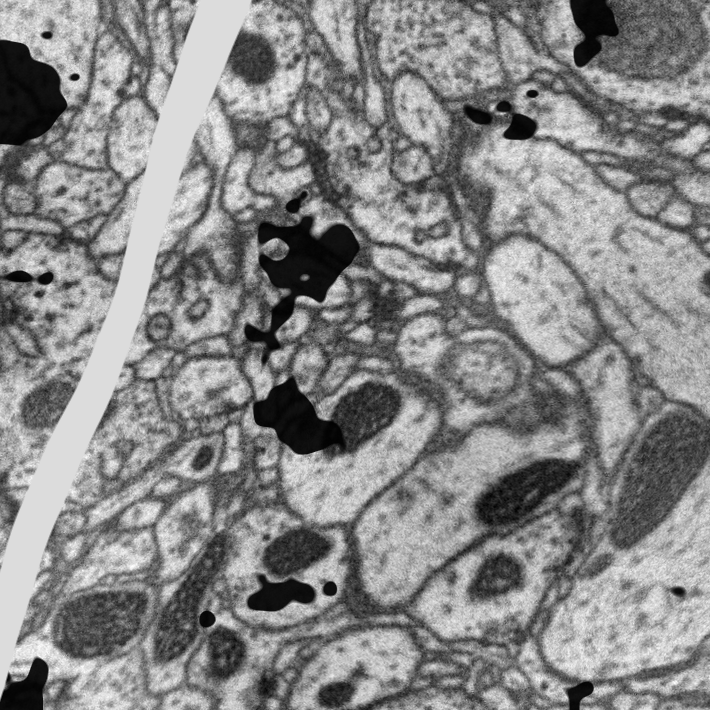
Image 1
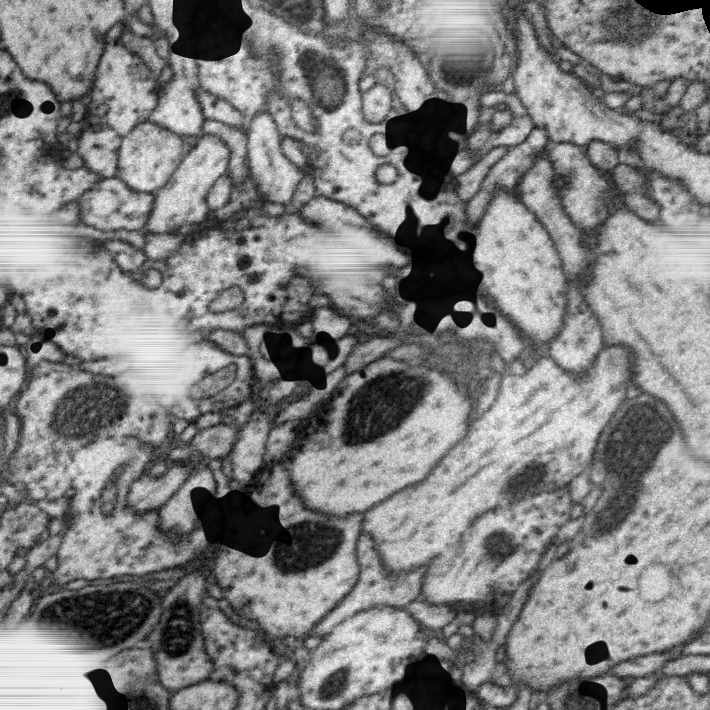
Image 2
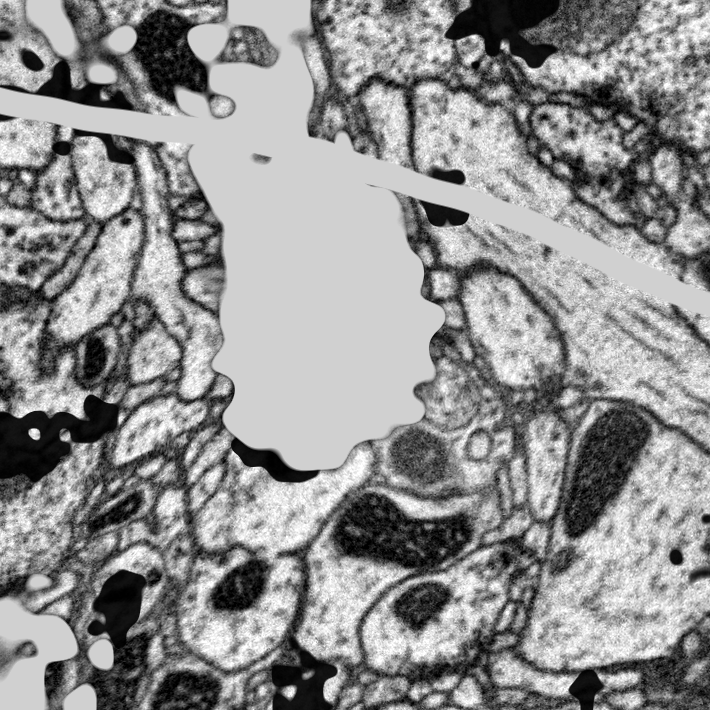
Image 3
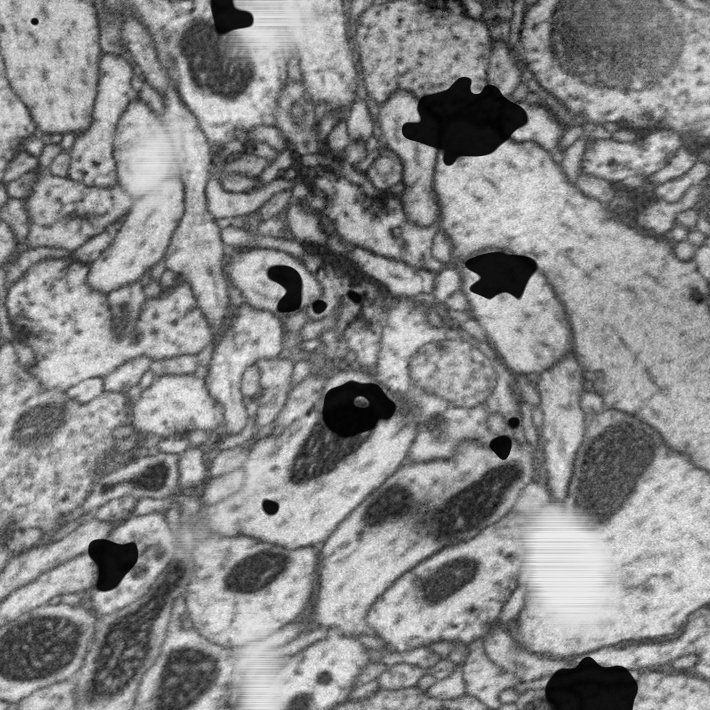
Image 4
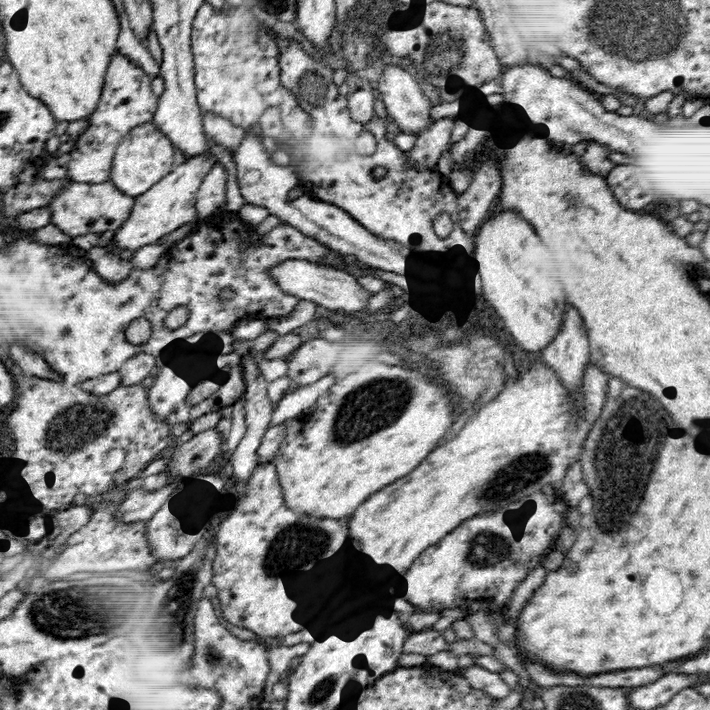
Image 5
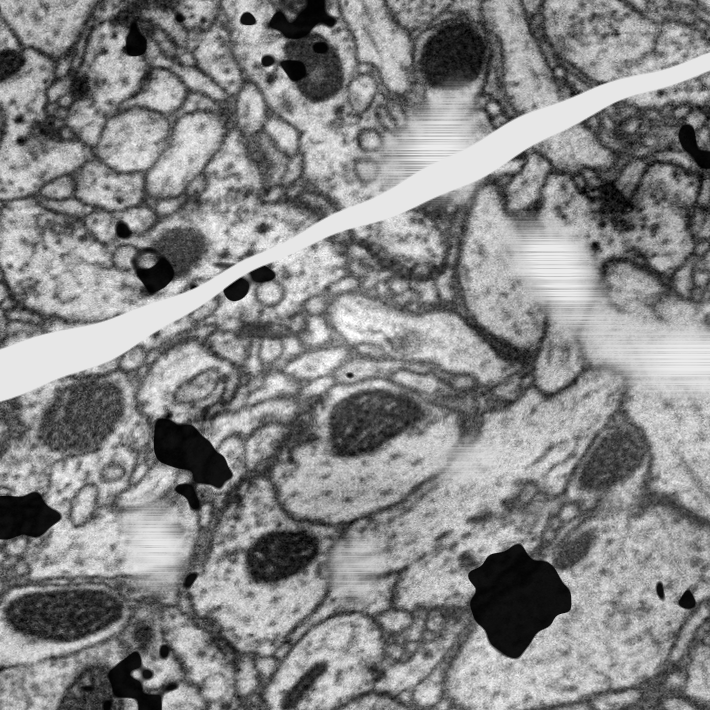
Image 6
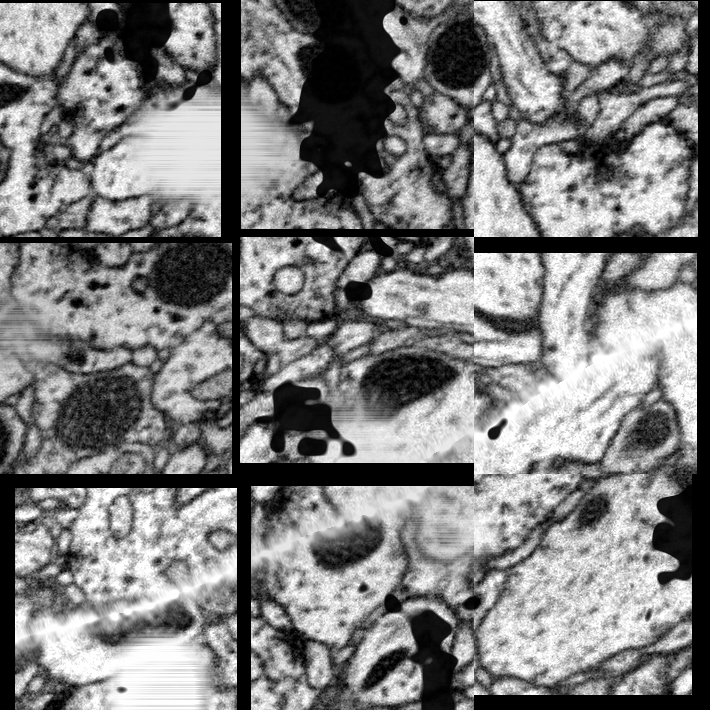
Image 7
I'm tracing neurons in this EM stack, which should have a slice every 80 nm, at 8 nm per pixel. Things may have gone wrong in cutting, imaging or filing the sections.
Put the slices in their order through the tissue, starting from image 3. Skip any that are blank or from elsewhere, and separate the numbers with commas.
3, 4, 1, 5, 2, 6, 7

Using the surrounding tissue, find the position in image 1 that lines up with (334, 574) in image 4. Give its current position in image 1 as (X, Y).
(359, 564)

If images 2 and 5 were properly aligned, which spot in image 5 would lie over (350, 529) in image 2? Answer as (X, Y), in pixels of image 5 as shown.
(348, 523)

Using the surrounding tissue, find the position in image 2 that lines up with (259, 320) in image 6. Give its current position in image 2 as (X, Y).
(281, 314)

